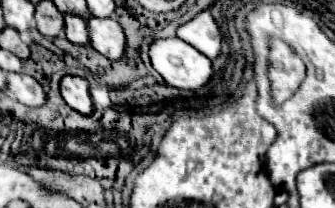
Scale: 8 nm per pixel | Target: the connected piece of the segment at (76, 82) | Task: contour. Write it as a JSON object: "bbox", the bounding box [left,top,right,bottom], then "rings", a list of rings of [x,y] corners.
{"bbox":[60,75,94,115],"rings":[[[66,75],[66,77],[62,77],[60,89],[62,89],[64,101],[66,101],[74,111],[78,111],[78,113],[82,113],[82,115],[90,115],[90,113],[94,111],[92,97],[90,97],[90,91],[88,91],[88,81],[86,81],[84,77]]]}

